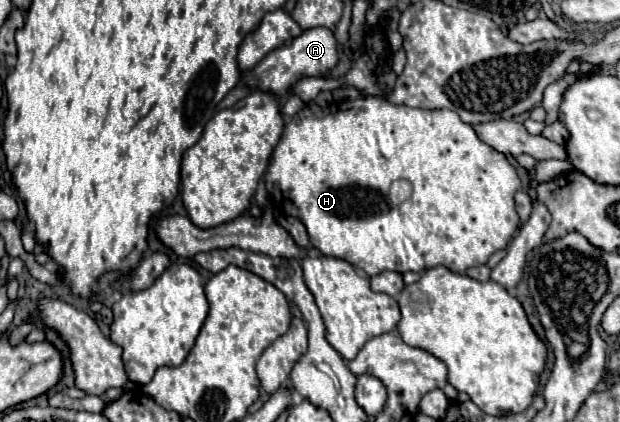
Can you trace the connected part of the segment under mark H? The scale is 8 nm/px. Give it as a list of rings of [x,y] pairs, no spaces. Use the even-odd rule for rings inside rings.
[[[362,96],[356,98],[352,102],[346,102],[344,106],[338,106],[336,112],[326,114],[318,104],[310,102],[306,104],[300,112],[296,112],[292,118],[288,118],[284,134],[280,144],[276,146],[268,172],[264,176],[266,182],[266,190],[270,200],[288,216],[294,216],[298,220],[302,220],[302,224],[308,230],[310,236],[310,244],[314,248],[318,248],[324,256],[332,256],[332,258],[342,258],[346,262],[350,262],[354,268],[362,270],[366,276],[376,276],[380,272],[386,270],[394,270],[394,272],[422,272],[426,268],[432,266],[446,266],[454,272],[466,272],[466,268],[472,266],[480,266],[486,264],[486,260],[496,252],[508,246],[508,240],[512,240],[514,232],[518,230],[518,214],[514,210],[514,194],[516,190],[520,190],[520,178],[514,170],[514,166],[506,160],[504,154],[496,152],[494,148],[490,148],[488,144],[484,144],[478,134],[474,132],[474,128],[470,124],[464,124],[460,120],[460,116],[456,112],[450,110],[422,110],[422,108],[410,108],[410,106],[398,106],[398,104],[390,104],[384,98],[376,98],[376,96]],[[392,180],[410,180],[412,182],[412,196],[398,204],[398,206],[390,206],[388,204],[388,188],[392,184]]]

